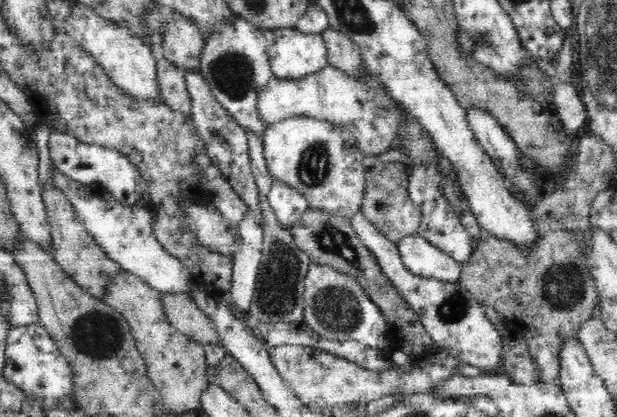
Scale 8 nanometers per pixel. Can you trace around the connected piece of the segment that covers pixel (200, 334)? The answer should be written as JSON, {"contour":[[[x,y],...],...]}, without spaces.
{"contour":[[[162,293],[160,295],[164,313],[168,321],[180,332],[203,346],[211,343],[221,345],[216,326],[199,308],[199,305],[186,293]]]}

